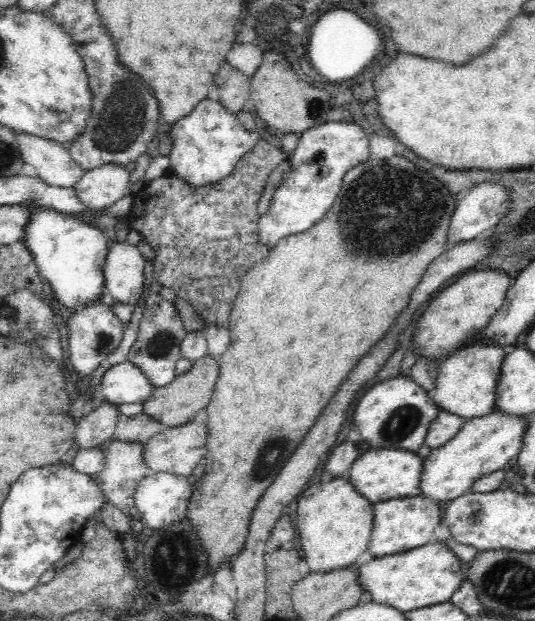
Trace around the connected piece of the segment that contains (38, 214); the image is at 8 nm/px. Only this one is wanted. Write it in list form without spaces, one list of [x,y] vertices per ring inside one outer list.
[[[26,206],[26,209],[30,211],[30,220],[23,230],[24,243],[36,263],[38,274],[48,280],[58,302],[66,309],[101,302],[105,293],[102,266],[108,250],[106,233],[85,222],[82,215],[37,206]]]

